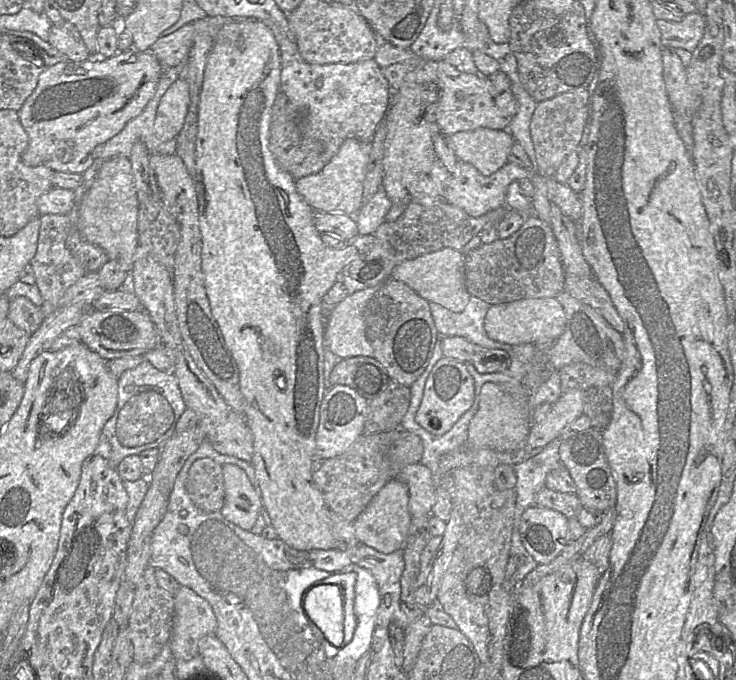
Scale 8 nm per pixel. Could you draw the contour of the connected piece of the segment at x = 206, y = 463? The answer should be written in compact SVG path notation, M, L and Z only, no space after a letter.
M211 458L197 459L188 471L186 491L201 511L220 512L225 496L222 466Z

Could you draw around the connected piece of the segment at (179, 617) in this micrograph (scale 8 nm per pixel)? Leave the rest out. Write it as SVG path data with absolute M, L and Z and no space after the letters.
M180 586L173 597L173 626L169 641L171 656L174 660L188 661L199 655L199 640L203 636L215 634L217 622L209 603L191 589Z

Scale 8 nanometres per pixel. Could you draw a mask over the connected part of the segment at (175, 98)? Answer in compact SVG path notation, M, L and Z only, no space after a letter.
M178 77L162 95L156 109L154 133L161 142L176 138L189 104L189 85Z

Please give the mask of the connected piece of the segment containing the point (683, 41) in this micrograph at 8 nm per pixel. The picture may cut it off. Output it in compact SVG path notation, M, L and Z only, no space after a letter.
M702 13L685 14L679 22L657 19L663 47L684 48L693 52L705 31L705 19Z

